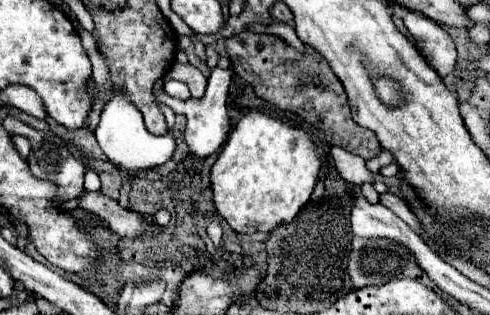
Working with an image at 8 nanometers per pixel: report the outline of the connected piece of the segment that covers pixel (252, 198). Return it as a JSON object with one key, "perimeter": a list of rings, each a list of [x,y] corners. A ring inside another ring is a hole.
{"perimeter":[[[250,110],[240,118],[236,128],[228,134],[224,148],[212,166],[210,188],[218,214],[232,226],[236,232],[272,232],[278,224],[288,224],[300,212],[300,208],[310,200],[314,184],[320,172],[320,158],[310,136],[290,124],[270,118],[258,110]]]}

